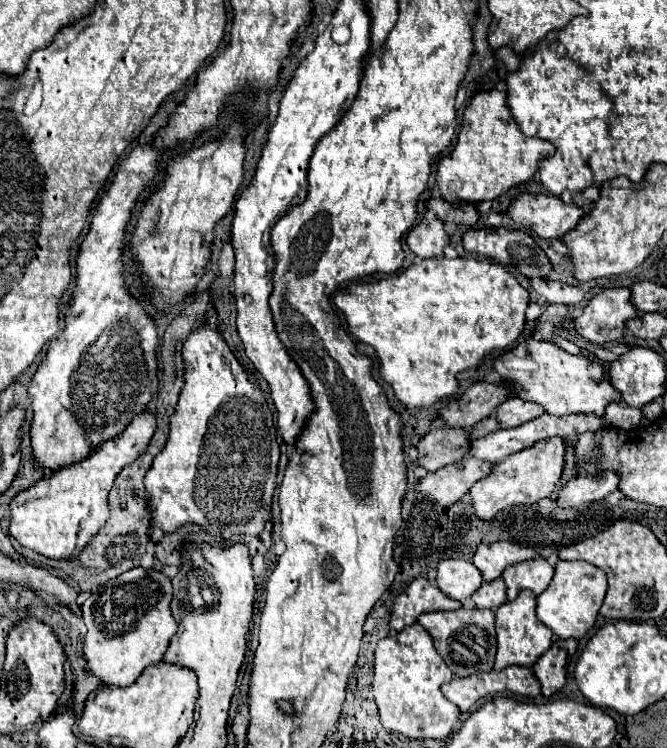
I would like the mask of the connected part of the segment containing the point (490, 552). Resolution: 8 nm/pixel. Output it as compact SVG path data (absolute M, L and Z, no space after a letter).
M497 541L491 545L479 545L473 555L473 565L481 571L485 581L501 577L503 569L521 561L533 559L537 553L531 547L523 547L513 541Z

